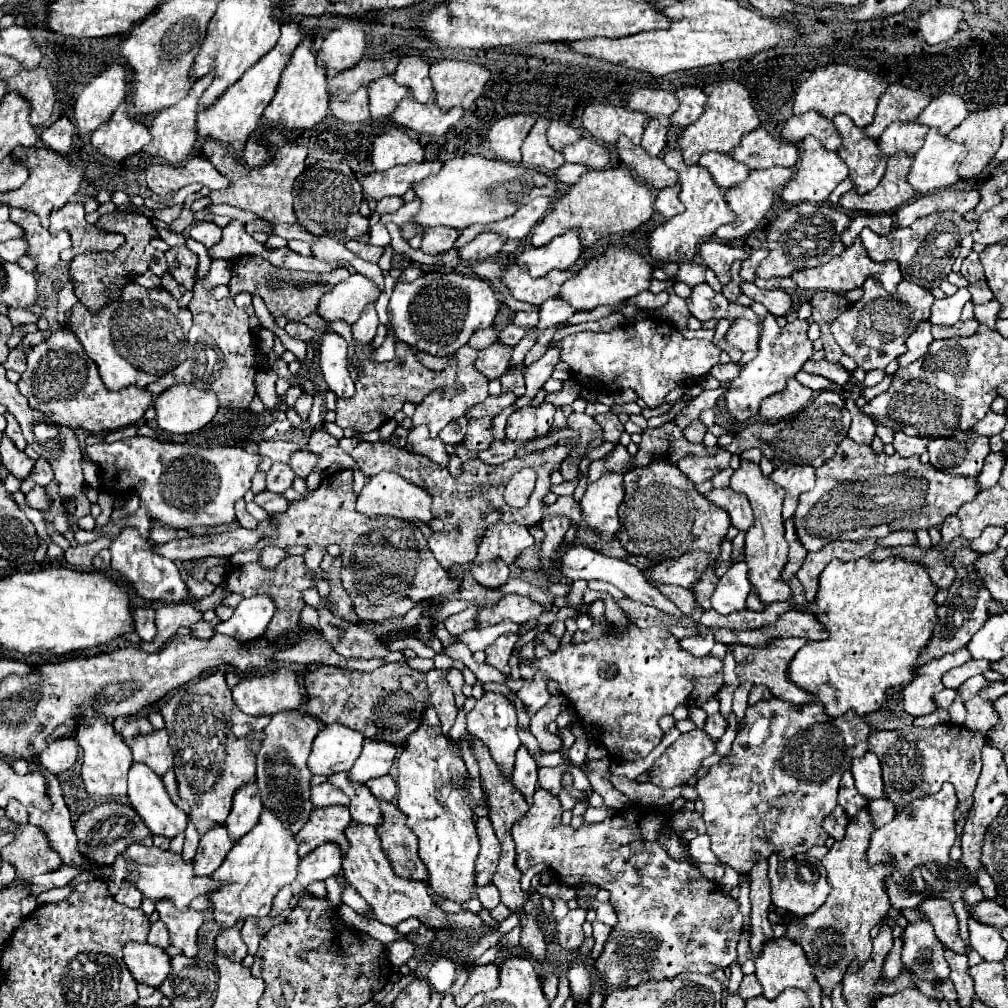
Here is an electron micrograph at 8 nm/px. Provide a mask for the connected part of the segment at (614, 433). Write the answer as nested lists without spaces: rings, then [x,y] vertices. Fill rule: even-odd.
[[[608,412],[608,414],[596,414],[594,420],[602,426],[602,440],[604,440],[604,442],[618,444],[620,434],[622,434],[622,430],[624,430],[624,426],[622,426],[622,422],[618,420],[618,416],[612,414],[612,412]]]

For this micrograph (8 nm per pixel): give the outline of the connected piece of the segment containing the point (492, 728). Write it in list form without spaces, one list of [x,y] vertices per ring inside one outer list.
[[[484,692],[484,696],[476,700],[474,710],[468,712],[468,732],[490,748],[490,754],[496,760],[496,764],[502,766],[504,776],[510,776],[514,770],[514,754],[520,748],[516,706],[500,692]]]

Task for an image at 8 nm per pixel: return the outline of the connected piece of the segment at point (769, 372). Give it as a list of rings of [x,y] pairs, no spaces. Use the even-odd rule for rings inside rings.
[[[772,314],[764,318],[756,358],[752,358],[742,368],[740,376],[730,382],[730,388],[726,392],[726,406],[736,420],[742,422],[754,418],[758,414],[760,402],[770,394],[782,392],[782,388],[786,388],[786,380],[796,376],[796,372],[804,366],[804,362],[812,358],[812,342],[806,334],[808,328],[810,328],[808,320],[794,320],[788,322],[786,326],[778,326]]]

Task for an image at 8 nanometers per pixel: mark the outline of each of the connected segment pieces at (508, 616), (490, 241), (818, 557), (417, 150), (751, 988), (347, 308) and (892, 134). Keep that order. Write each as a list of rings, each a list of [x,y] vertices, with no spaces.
[[[506,594],[504,598],[500,598],[500,602],[494,608],[480,608],[478,622],[480,622],[480,626],[492,626],[502,620],[512,620],[512,622],[524,624],[526,620],[542,614],[542,610],[544,610],[544,606],[534,602],[530,596]]]
[[[484,232],[480,236],[476,236],[470,244],[466,244],[464,248],[460,248],[460,258],[468,260],[468,262],[476,262],[476,260],[486,260],[496,256],[502,250],[504,242],[498,240],[498,236],[494,236],[492,232]]]
[[[832,544],[824,546],[822,550],[818,552],[808,552],[802,568],[796,572],[798,580],[802,582],[802,586],[806,588],[806,600],[808,602],[814,602],[814,596],[818,592],[818,576],[820,572],[824,570],[824,566],[832,560],[834,556],[834,550],[832,550]]]
[[[390,126],[374,140],[372,164],[376,172],[384,172],[394,164],[422,162],[422,160],[424,160],[424,148],[420,146],[420,142],[406,136],[404,130],[398,126]]]
[[[754,974],[744,976],[744,978],[742,978],[742,984],[740,984],[740,996],[742,996],[744,1000],[748,1000],[748,998],[754,998],[754,996],[758,996],[758,994],[762,994],[762,986],[758,984],[758,978],[756,978]]]
[[[354,272],[346,282],[336,284],[318,304],[318,314],[326,320],[346,320],[354,324],[368,304],[374,304],[380,288],[370,278]]]
[[[892,122],[880,136],[880,154],[892,156],[896,152],[918,152],[930,128],[918,122]]]

